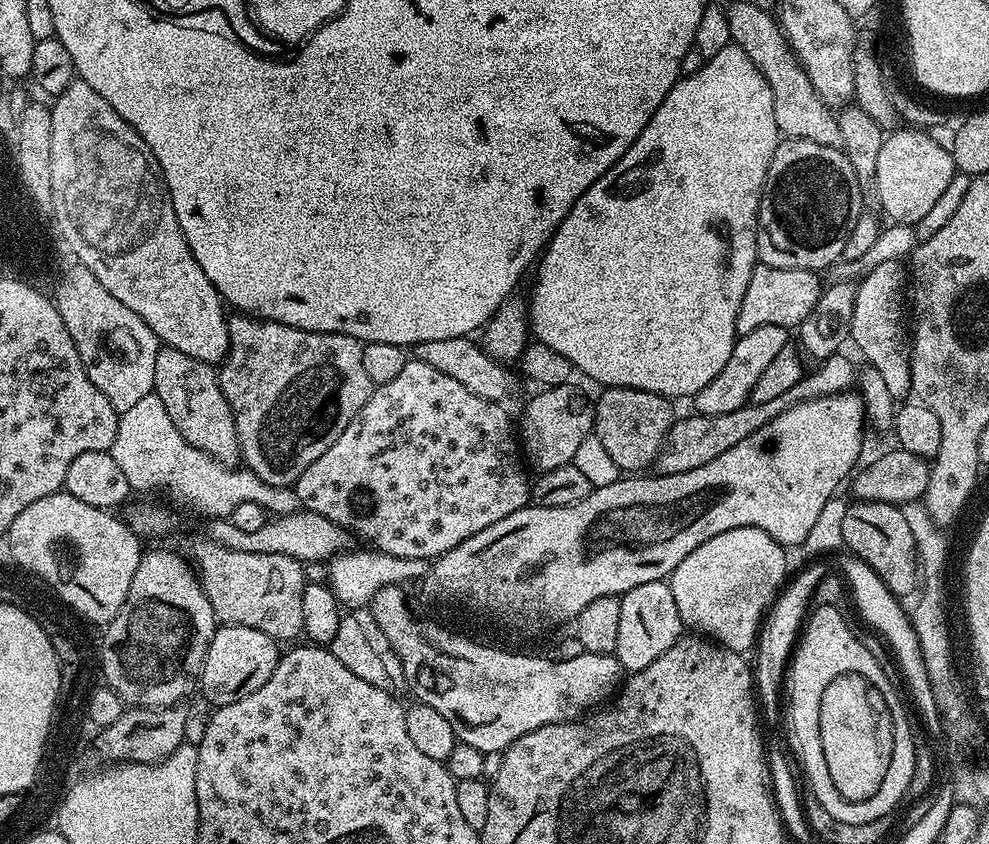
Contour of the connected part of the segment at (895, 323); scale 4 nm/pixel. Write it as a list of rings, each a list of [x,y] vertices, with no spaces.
[[[901,261],[882,262],[856,284],[851,343],[882,374],[896,402],[907,401],[912,392],[912,353],[909,341],[900,337],[904,312],[906,316],[906,268]]]

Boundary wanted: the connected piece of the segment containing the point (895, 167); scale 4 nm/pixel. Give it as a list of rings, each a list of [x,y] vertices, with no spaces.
[[[911,126],[885,135],[884,145],[878,153],[878,190],[875,199],[880,200],[879,211],[885,217],[888,215],[889,221],[916,226],[919,220],[926,219],[935,210],[936,203],[947,194],[948,187],[952,184],[952,175],[957,175],[958,169],[952,161],[951,151],[945,145],[943,148],[932,136],[935,135]]]

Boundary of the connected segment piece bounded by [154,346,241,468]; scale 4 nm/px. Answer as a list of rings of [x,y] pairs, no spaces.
[[[161,346],[154,358],[154,395],[162,398],[170,422],[178,426],[178,434],[182,434],[190,446],[210,454],[227,468],[241,463],[234,414],[222,394],[220,377],[213,365],[190,358],[190,354],[182,354],[182,350]]]

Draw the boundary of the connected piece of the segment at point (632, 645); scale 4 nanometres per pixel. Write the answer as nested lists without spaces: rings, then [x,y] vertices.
[[[655,580],[646,582],[642,586],[634,586],[634,590],[626,592],[620,597],[620,605],[622,606],[622,615],[618,622],[618,646],[614,653],[615,658],[625,673],[631,674],[638,670],[646,670],[646,666],[650,666],[650,662],[654,662],[654,658],[666,654],[666,650],[670,650],[670,646],[674,646],[674,642],[680,639],[686,628],[680,620],[671,583]]]

